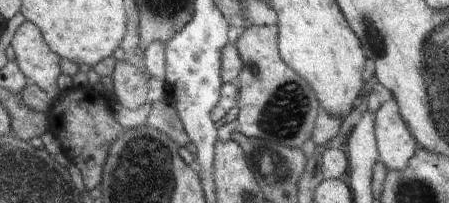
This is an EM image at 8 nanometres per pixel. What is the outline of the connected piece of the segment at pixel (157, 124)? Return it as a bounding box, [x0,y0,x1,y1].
[148,100,190,147]

